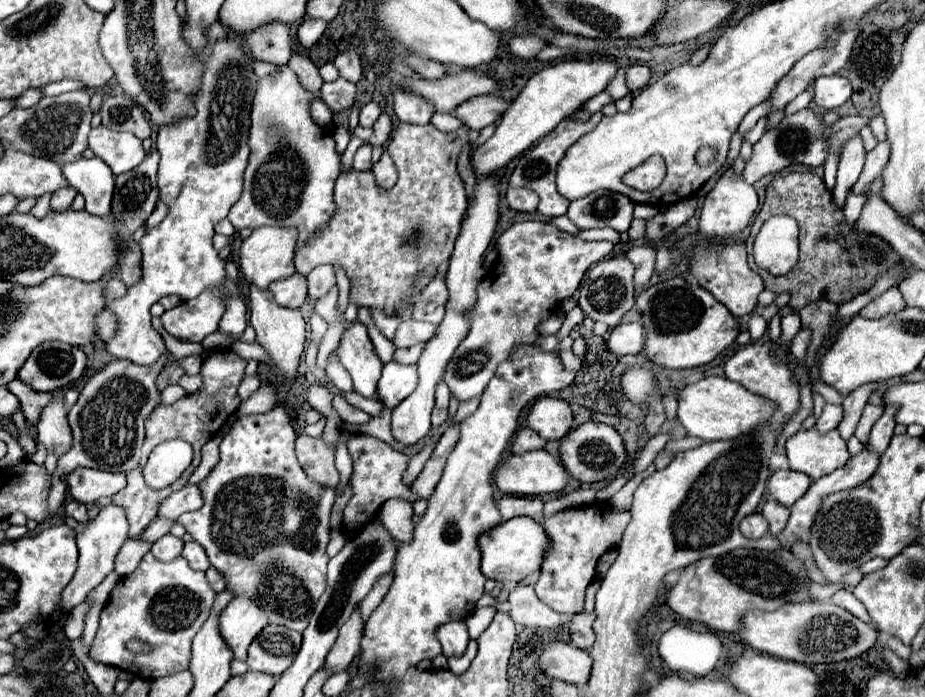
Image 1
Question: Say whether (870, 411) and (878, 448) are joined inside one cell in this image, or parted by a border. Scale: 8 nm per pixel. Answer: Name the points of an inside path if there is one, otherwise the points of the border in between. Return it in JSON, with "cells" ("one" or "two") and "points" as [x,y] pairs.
{"cells":"two","points":[[864,445],[868,442],[875,422],[883,415],[884,406]]}

